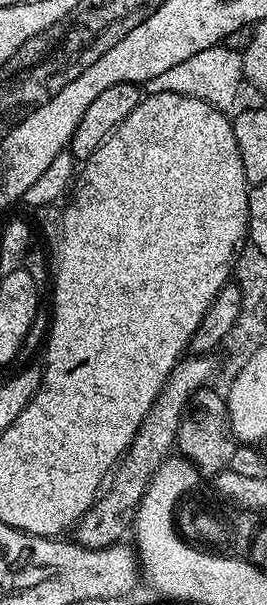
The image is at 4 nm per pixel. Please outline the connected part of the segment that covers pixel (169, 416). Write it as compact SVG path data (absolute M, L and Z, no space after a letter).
M194 353L178 360L168 381L164 381L164 389L160 389L152 409L148 409L132 445L118 460L118 465L109 476L104 490L73 528L73 538L82 547L104 549L113 543L121 543L127 538L128 532L133 528L140 501L146 496L152 477L160 469L163 461L171 458L175 450L180 417L184 413L186 403L192 397L192 393L196 393L211 382L210 378L213 375L214 363L205 354Z

